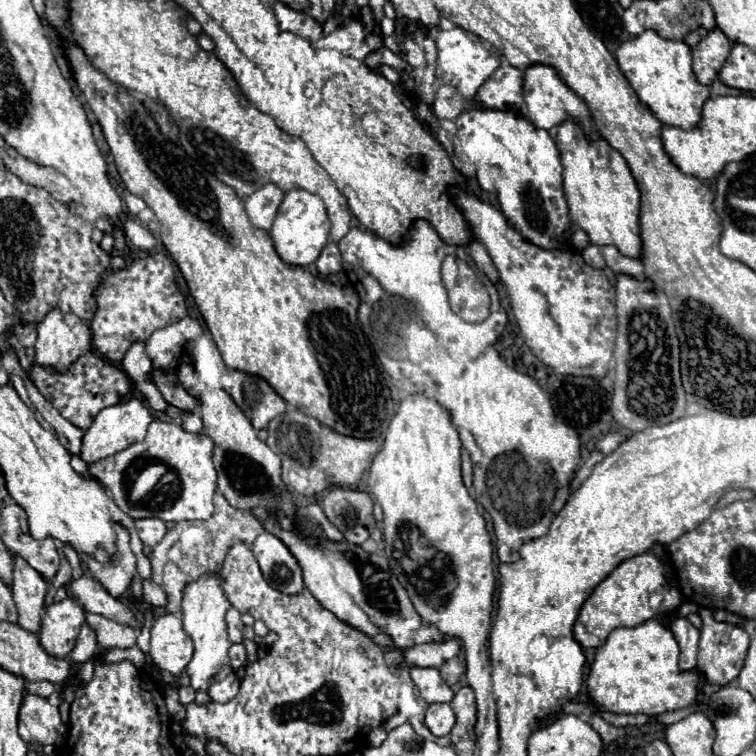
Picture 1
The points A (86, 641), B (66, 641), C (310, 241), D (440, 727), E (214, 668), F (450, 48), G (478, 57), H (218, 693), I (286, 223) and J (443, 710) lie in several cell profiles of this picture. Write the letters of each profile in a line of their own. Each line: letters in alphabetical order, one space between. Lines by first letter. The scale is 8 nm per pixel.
A
B
C I
D J
E
F G
H

